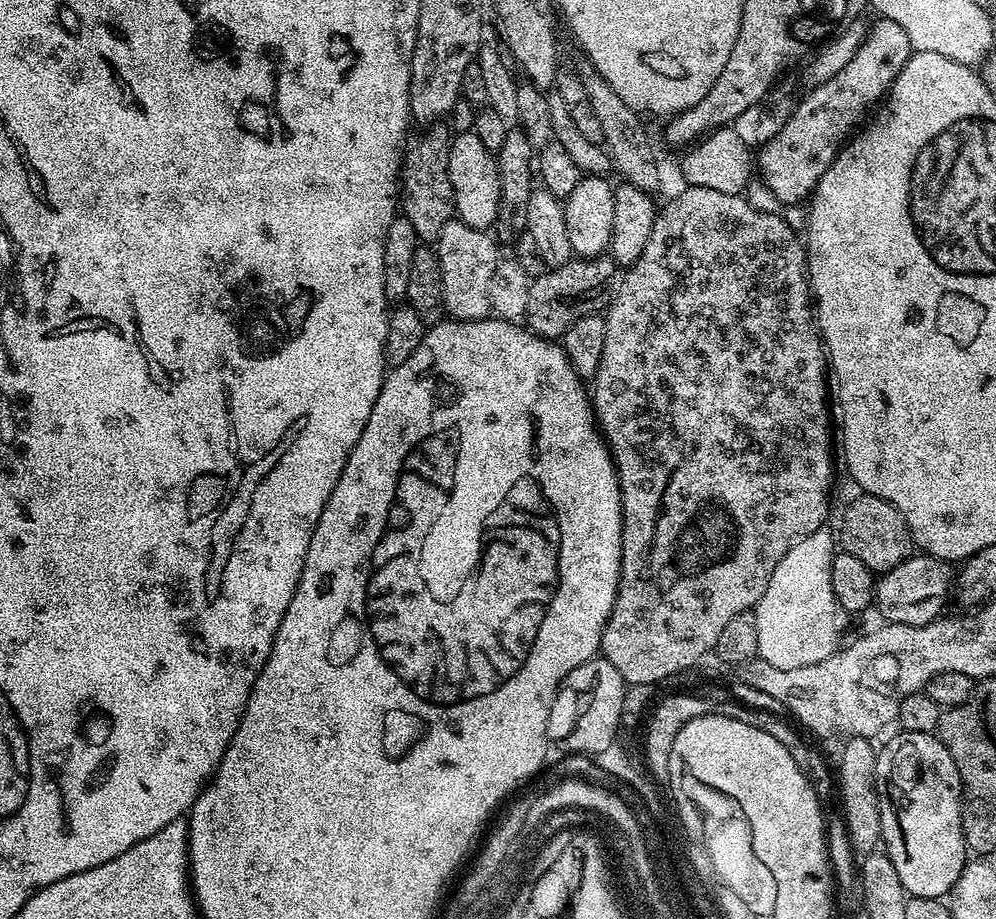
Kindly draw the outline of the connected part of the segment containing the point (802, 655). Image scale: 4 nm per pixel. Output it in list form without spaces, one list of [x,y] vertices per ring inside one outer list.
[[[823,528],[796,542],[778,562],[754,611],[758,622],[759,659],[780,670],[816,665],[835,653],[850,620],[831,585],[830,566],[836,540]]]

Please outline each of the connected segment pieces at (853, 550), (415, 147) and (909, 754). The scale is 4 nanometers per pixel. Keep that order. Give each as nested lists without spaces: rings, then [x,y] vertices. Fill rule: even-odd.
[[[856,494],[856,497],[844,508],[840,516],[840,534],[838,544],[845,552],[849,552],[858,562],[866,565],[874,574],[889,572],[914,552],[914,541],[906,526],[906,518],[898,514],[890,502],[877,496]]]
[[[440,122],[421,132],[424,133],[413,144],[411,141],[402,152],[398,204],[402,209],[402,215],[408,219],[410,226],[414,226],[417,241],[434,242],[442,234],[442,226],[446,226],[446,222],[454,218],[456,207],[452,197],[450,170],[448,169],[450,132]]]
[[[901,731],[876,754],[876,793],[880,795],[880,839],[883,851],[894,862],[898,882],[908,896],[935,900],[947,897],[958,882],[966,863],[966,845],[960,813],[960,775],[950,750],[935,735],[927,732]]]

